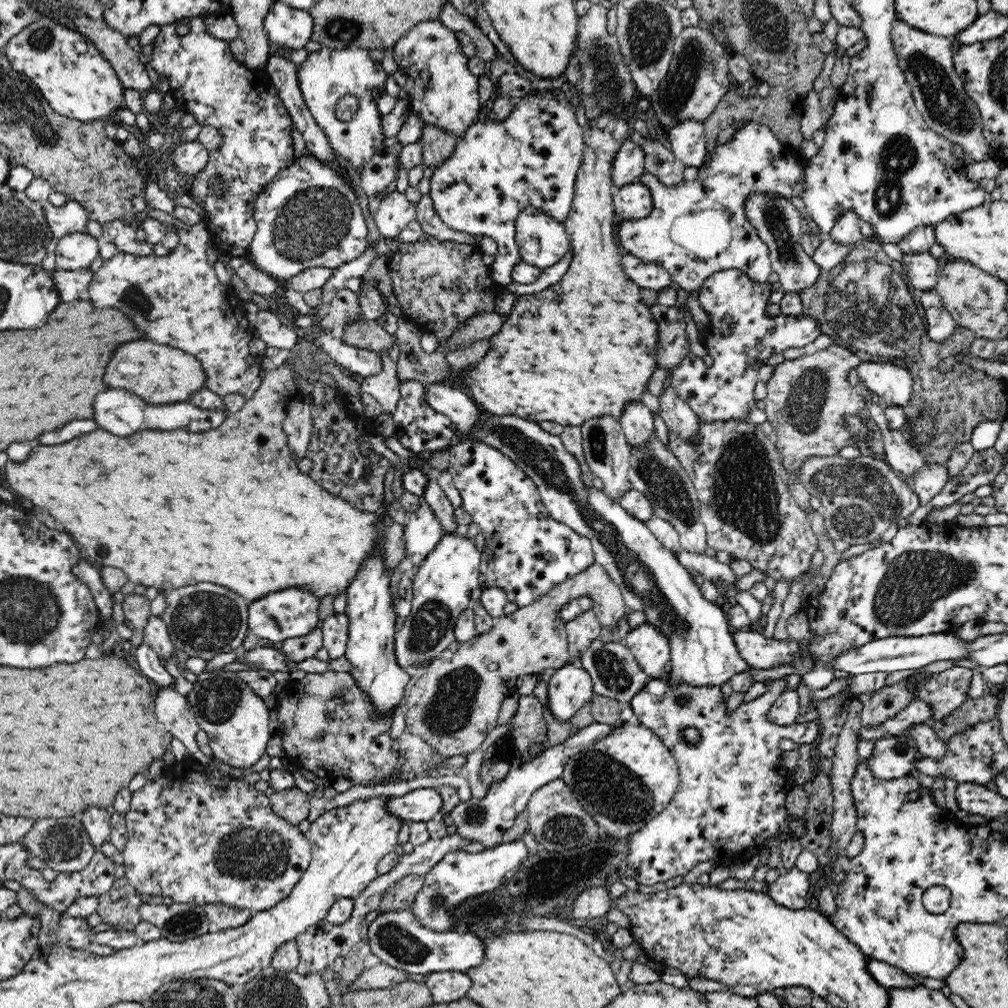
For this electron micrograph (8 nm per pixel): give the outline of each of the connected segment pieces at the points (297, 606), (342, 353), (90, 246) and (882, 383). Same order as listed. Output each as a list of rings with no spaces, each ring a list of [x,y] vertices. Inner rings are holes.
[[[288,586],[276,592],[264,594],[258,600],[248,602],[248,626],[261,643],[284,642],[288,638],[296,638],[310,634],[320,622],[318,605],[320,598],[307,588]]]
[[[331,331],[322,333],[319,343],[325,353],[346,373],[358,373],[362,377],[377,375],[382,370],[382,360],[378,353],[344,344],[336,339]]]
[[[70,234],[57,241],[54,252],[55,270],[88,269],[99,255],[99,244],[90,234]]]
[[[864,352],[856,354],[861,360],[861,364],[857,367],[859,378],[864,380],[866,388],[874,396],[874,399],[882,398],[887,406],[906,406],[911,399],[913,393],[913,373],[902,368],[901,365],[888,362],[888,360],[878,360],[874,362],[874,356],[866,356]]]

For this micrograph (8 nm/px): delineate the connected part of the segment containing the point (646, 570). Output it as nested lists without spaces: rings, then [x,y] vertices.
[[[482,411],[480,418],[474,422],[472,428],[460,430],[454,426],[456,438],[464,438],[466,441],[484,443],[502,452],[511,458],[518,468],[521,468],[537,486],[541,501],[545,504],[551,517],[558,522],[563,522],[578,535],[586,537],[592,545],[595,561],[601,564],[607,573],[620,587],[623,599],[628,609],[641,610],[646,613],[647,622],[658,626],[662,634],[670,639],[671,659],[669,666],[669,681],[673,684],[687,682],[690,686],[704,686],[704,684],[720,684],[728,682],[734,674],[749,670],[756,682],[764,680],[775,681],[789,674],[806,674],[812,668],[812,657],[806,654],[803,658],[796,658],[793,665],[780,665],[770,670],[752,669],[746,661],[738,655],[738,649],[732,641],[732,626],[728,624],[726,613],[711,600],[706,600],[700,589],[694,584],[694,578],[690,577],[690,570],[684,568],[674,555],[674,552],[666,548],[646,523],[634,518],[626,509],[621,507],[618,501],[612,501],[604,490],[597,490],[592,484],[583,481],[580,463],[575,454],[568,452],[560,436],[546,432],[538,422],[520,418],[519,416],[497,414]]]

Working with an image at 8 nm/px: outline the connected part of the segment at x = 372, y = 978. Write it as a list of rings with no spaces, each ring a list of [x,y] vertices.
[[[378,963],[371,968],[366,968],[366,970],[358,976],[358,979],[354,980],[352,985],[349,985],[346,989],[348,992],[394,987],[395,985],[408,981],[408,975],[409,973],[407,972],[385,965],[384,963]]]

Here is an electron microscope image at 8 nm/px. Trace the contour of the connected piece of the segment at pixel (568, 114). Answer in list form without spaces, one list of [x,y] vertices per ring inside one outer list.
[[[561,89],[542,90],[538,91],[538,94],[530,93],[522,99],[513,100],[512,112],[510,112],[504,120],[498,120],[494,113],[488,110],[486,106],[480,106],[476,114],[476,119],[468,126],[468,130],[458,138],[455,148],[452,150],[452,154],[450,154],[442,164],[438,164],[438,166],[433,169],[433,173],[429,178],[430,189],[428,195],[430,195],[432,205],[434,205],[435,212],[440,216],[440,219],[453,230],[467,232],[467,234],[470,235],[480,235],[481,237],[488,236],[496,241],[498,252],[494,255],[494,261],[488,268],[491,280],[499,287],[507,286],[509,283],[513,282],[511,278],[513,272],[512,268],[521,261],[518,246],[515,242],[515,223],[518,213],[524,210],[524,208],[535,207],[540,209],[540,211],[544,211],[546,214],[550,214],[552,218],[562,224],[564,224],[568,217],[568,213],[570,213],[574,198],[574,184],[576,184],[576,178],[585,147],[585,142],[583,141],[583,126],[578,123],[575,116],[574,105],[569,101],[566,95],[564,95]]]

